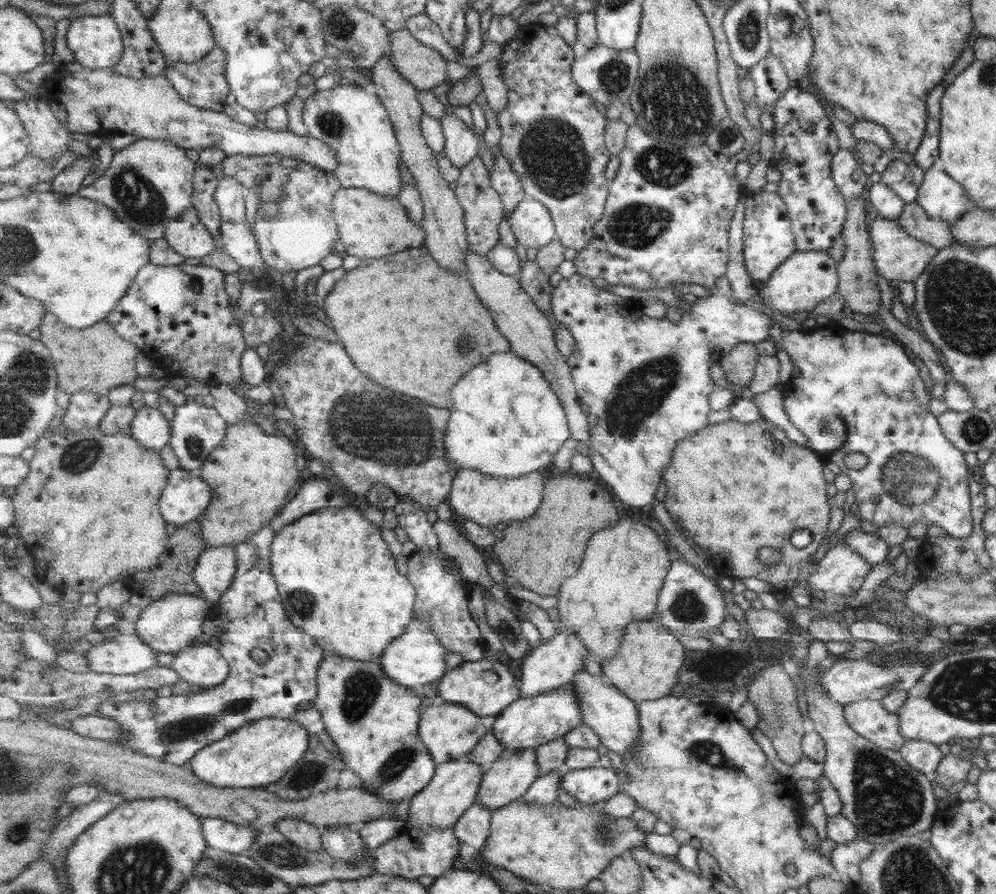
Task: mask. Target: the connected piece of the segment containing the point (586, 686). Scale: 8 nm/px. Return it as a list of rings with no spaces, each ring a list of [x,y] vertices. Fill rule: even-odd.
[[[585,669],[580,670],[569,685],[576,688],[581,711],[583,711],[584,724],[588,724],[601,737],[601,742],[605,747],[626,757],[628,750],[636,745],[643,730],[638,702],[610,684],[604,677],[589,674]]]

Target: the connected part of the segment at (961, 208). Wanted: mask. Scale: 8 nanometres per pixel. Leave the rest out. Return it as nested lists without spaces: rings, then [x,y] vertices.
[[[938,165],[924,172],[914,202],[923,208],[929,218],[949,224],[974,208],[957,181],[942,172]]]

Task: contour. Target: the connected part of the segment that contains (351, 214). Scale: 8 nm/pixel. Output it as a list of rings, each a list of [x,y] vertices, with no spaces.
[[[341,187],[334,196],[334,217],[339,226],[339,238],[343,244],[343,254],[353,255],[359,259],[383,258],[405,249],[423,247],[427,240],[425,226],[409,218],[405,205],[399,198],[388,198],[366,188]]]

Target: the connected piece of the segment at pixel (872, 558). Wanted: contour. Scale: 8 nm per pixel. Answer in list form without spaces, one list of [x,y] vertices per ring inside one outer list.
[[[861,530],[847,532],[842,537],[842,542],[871,566],[881,563],[889,550],[889,546],[886,545],[886,542],[883,542],[883,539],[873,533],[864,533]]]

